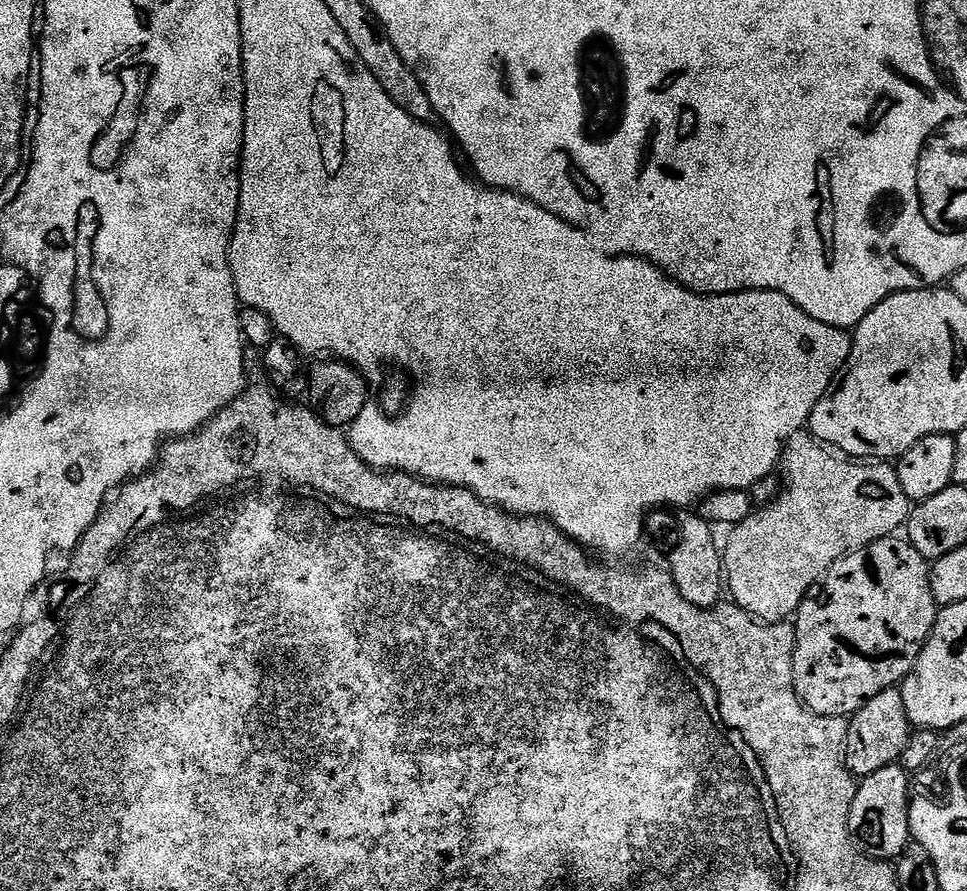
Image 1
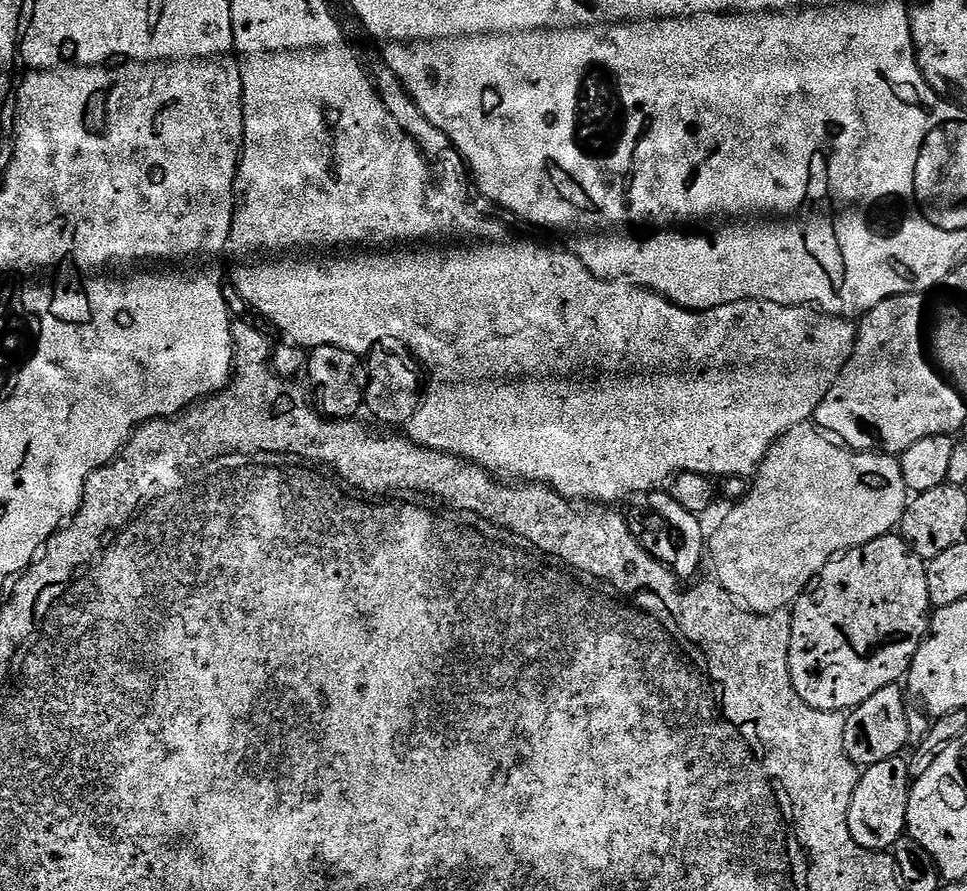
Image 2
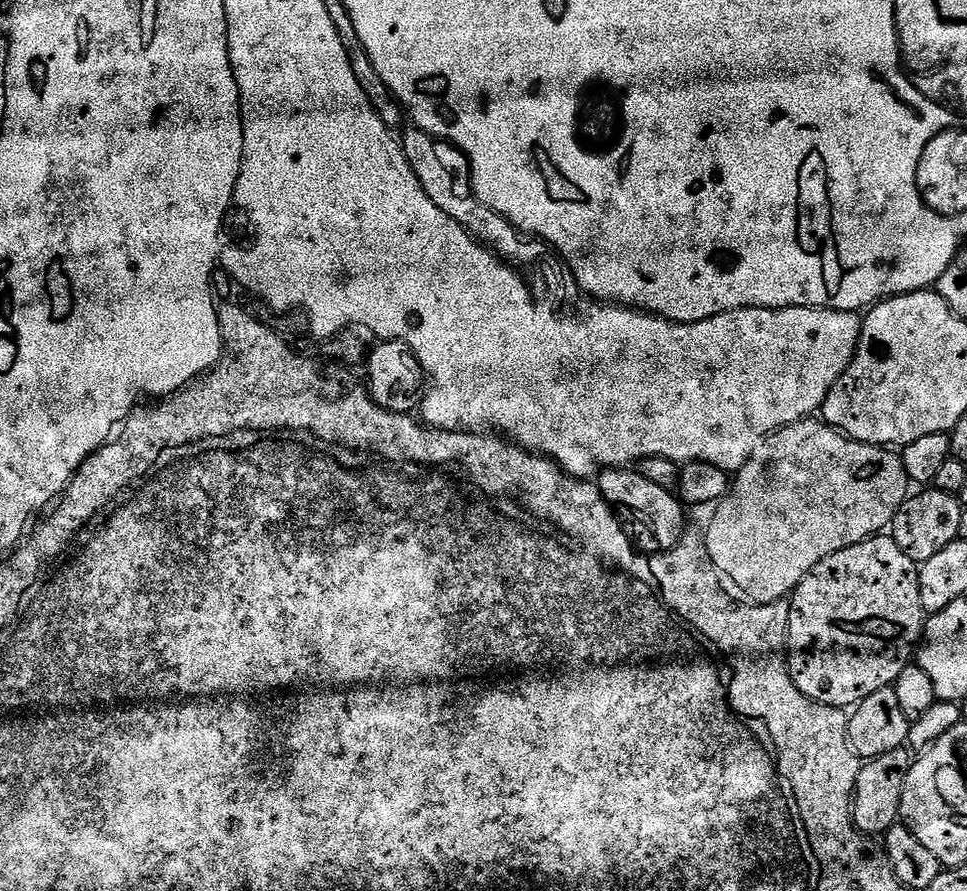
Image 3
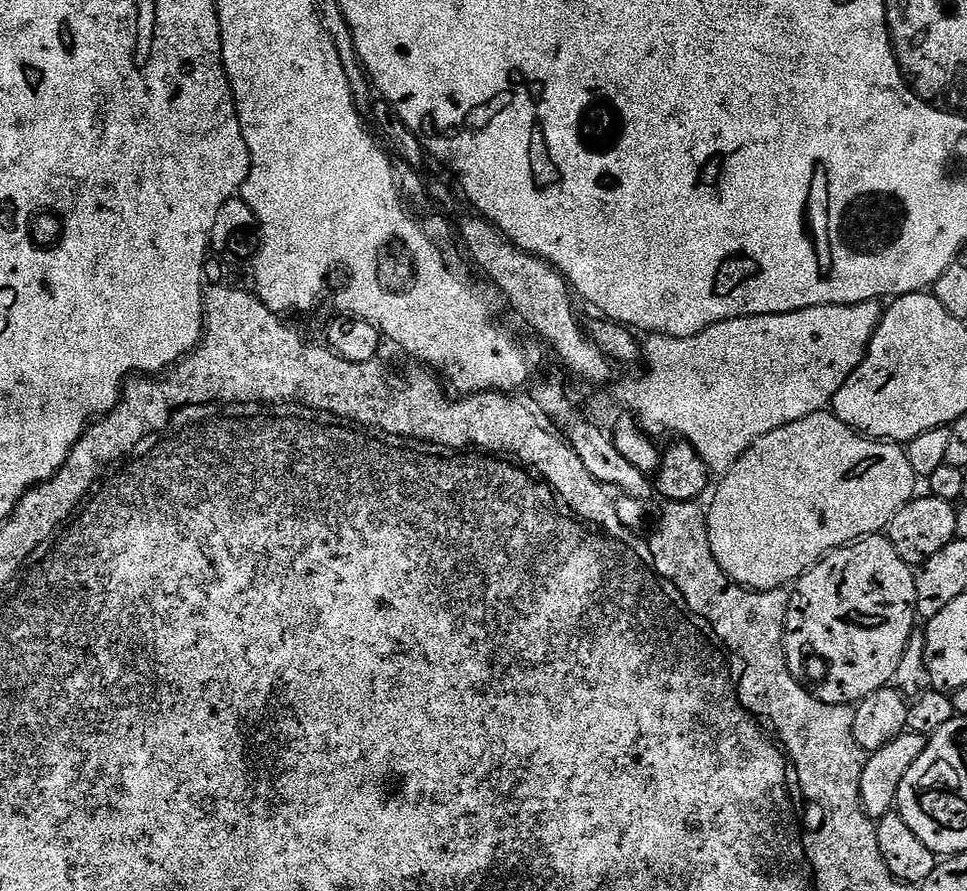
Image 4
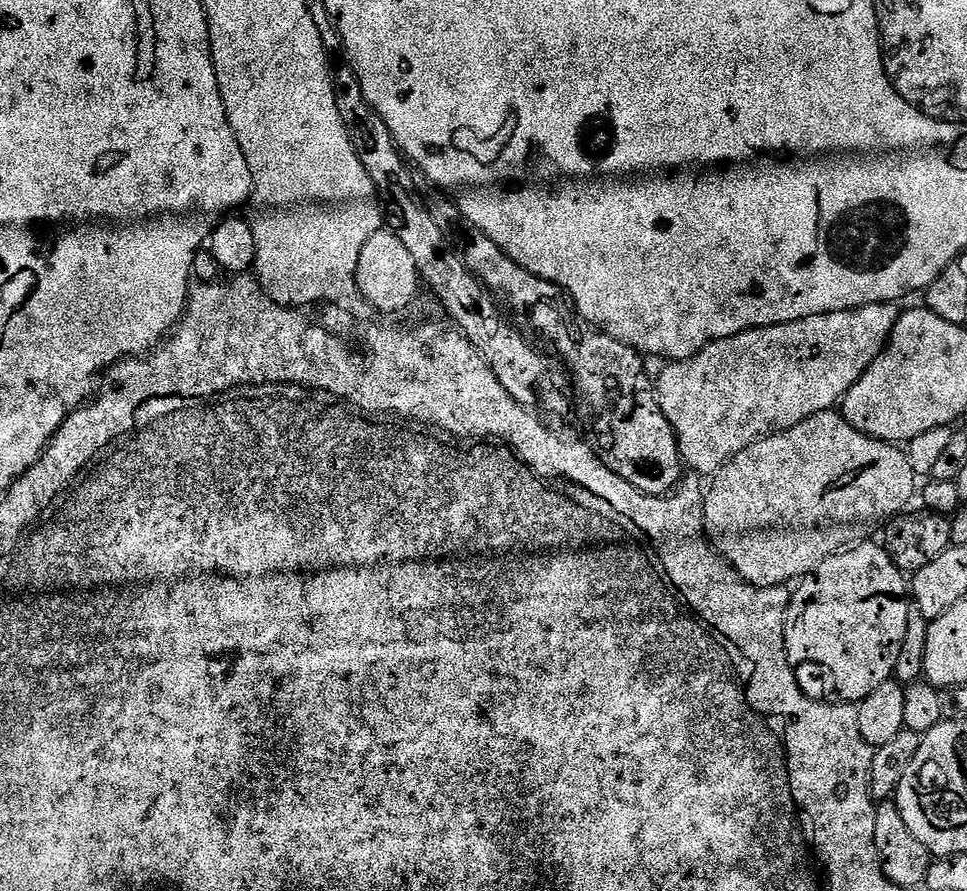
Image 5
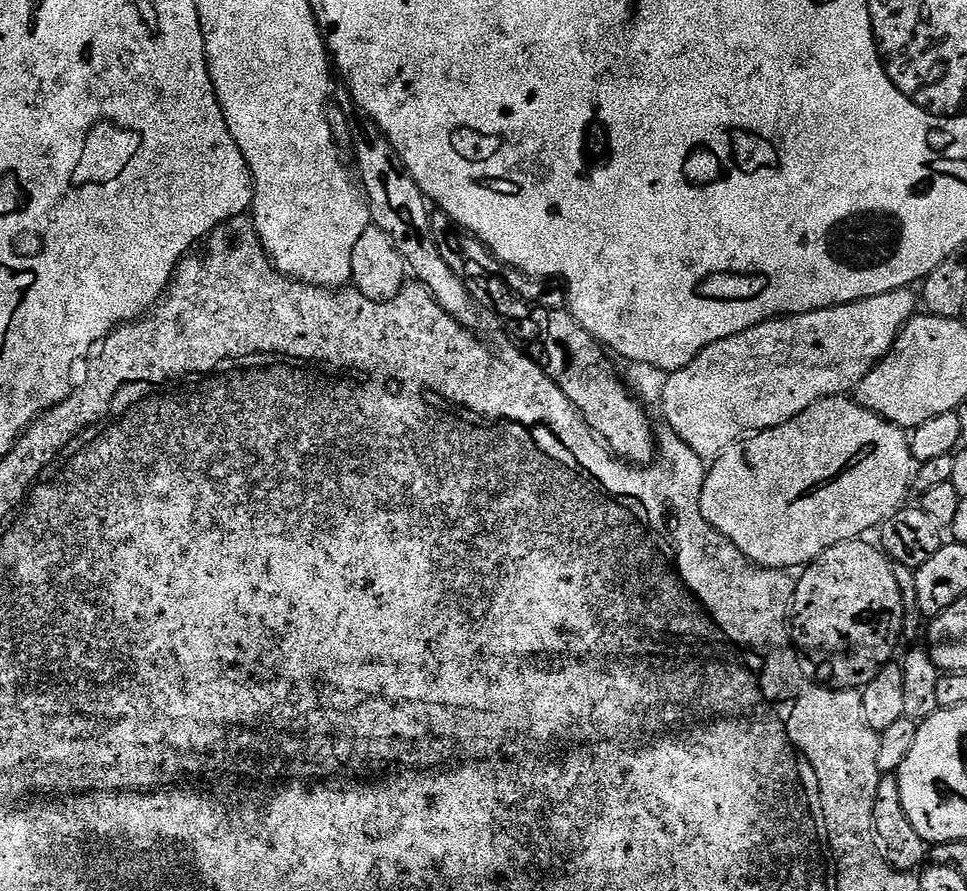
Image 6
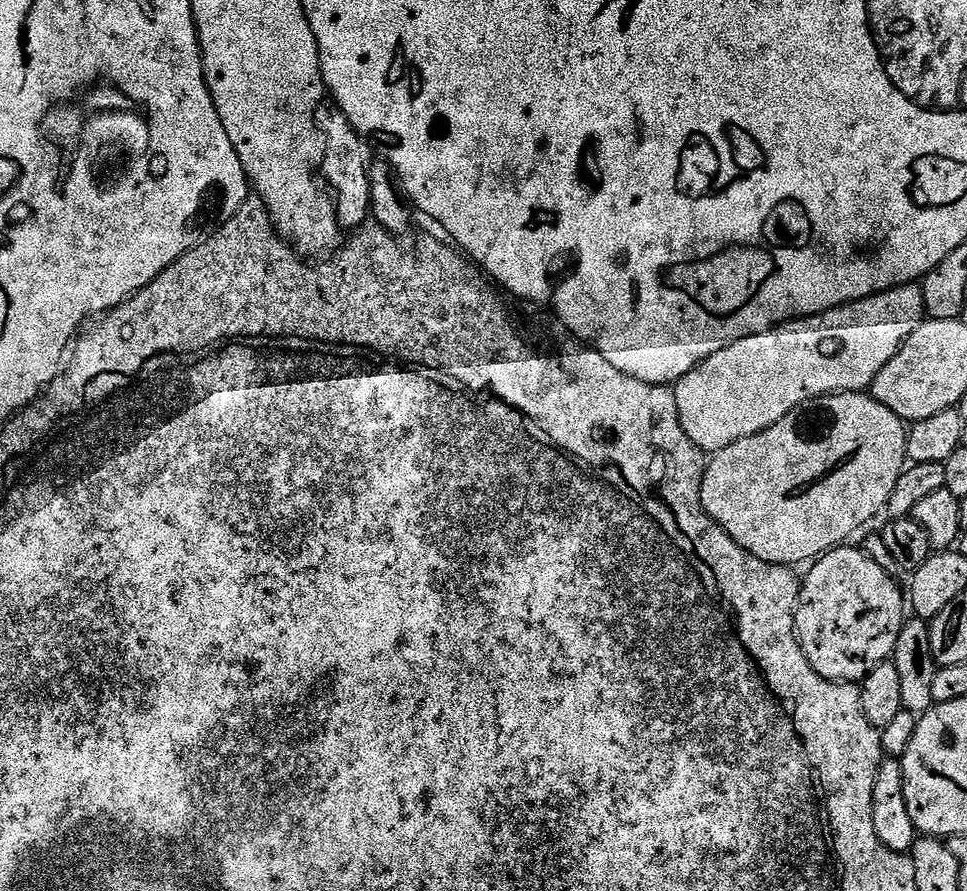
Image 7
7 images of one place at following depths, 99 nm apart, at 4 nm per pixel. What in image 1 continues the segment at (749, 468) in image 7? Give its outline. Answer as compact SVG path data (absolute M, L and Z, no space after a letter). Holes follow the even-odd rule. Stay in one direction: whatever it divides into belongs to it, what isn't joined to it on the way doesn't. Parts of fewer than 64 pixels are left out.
M807 431L796 432L788 439L788 443L784 445L784 452L780 455L778 465L778 477L784 485L780 488L776 500L769 502L765 508L757 507L751 516L745 518L740 524L735 525L731 529L732 532L728 536L728 545L722 548L722 563L724 566L724 575L726 577L726 588L732 591L731 599L736 607L743 608L749 612L751 616L765 624L778 624L787 621L789 618L795 617L796 611L800 609L800 603L809 595L808 592L812 587L815 589L817 585L823 581L831 568L837 564L843 556L849 556L851 552L862 550L866 546L870 546L874 542L878 542L887 536L897 535L907 525L908 514L910 511L910 501L906 498L906 494L902 490L902 485L898 482L898 474L895 467L888 462L861 462L855 458L845 458L843 455L837 454L835 451L829 450L825 445L821 444L815 436Z

